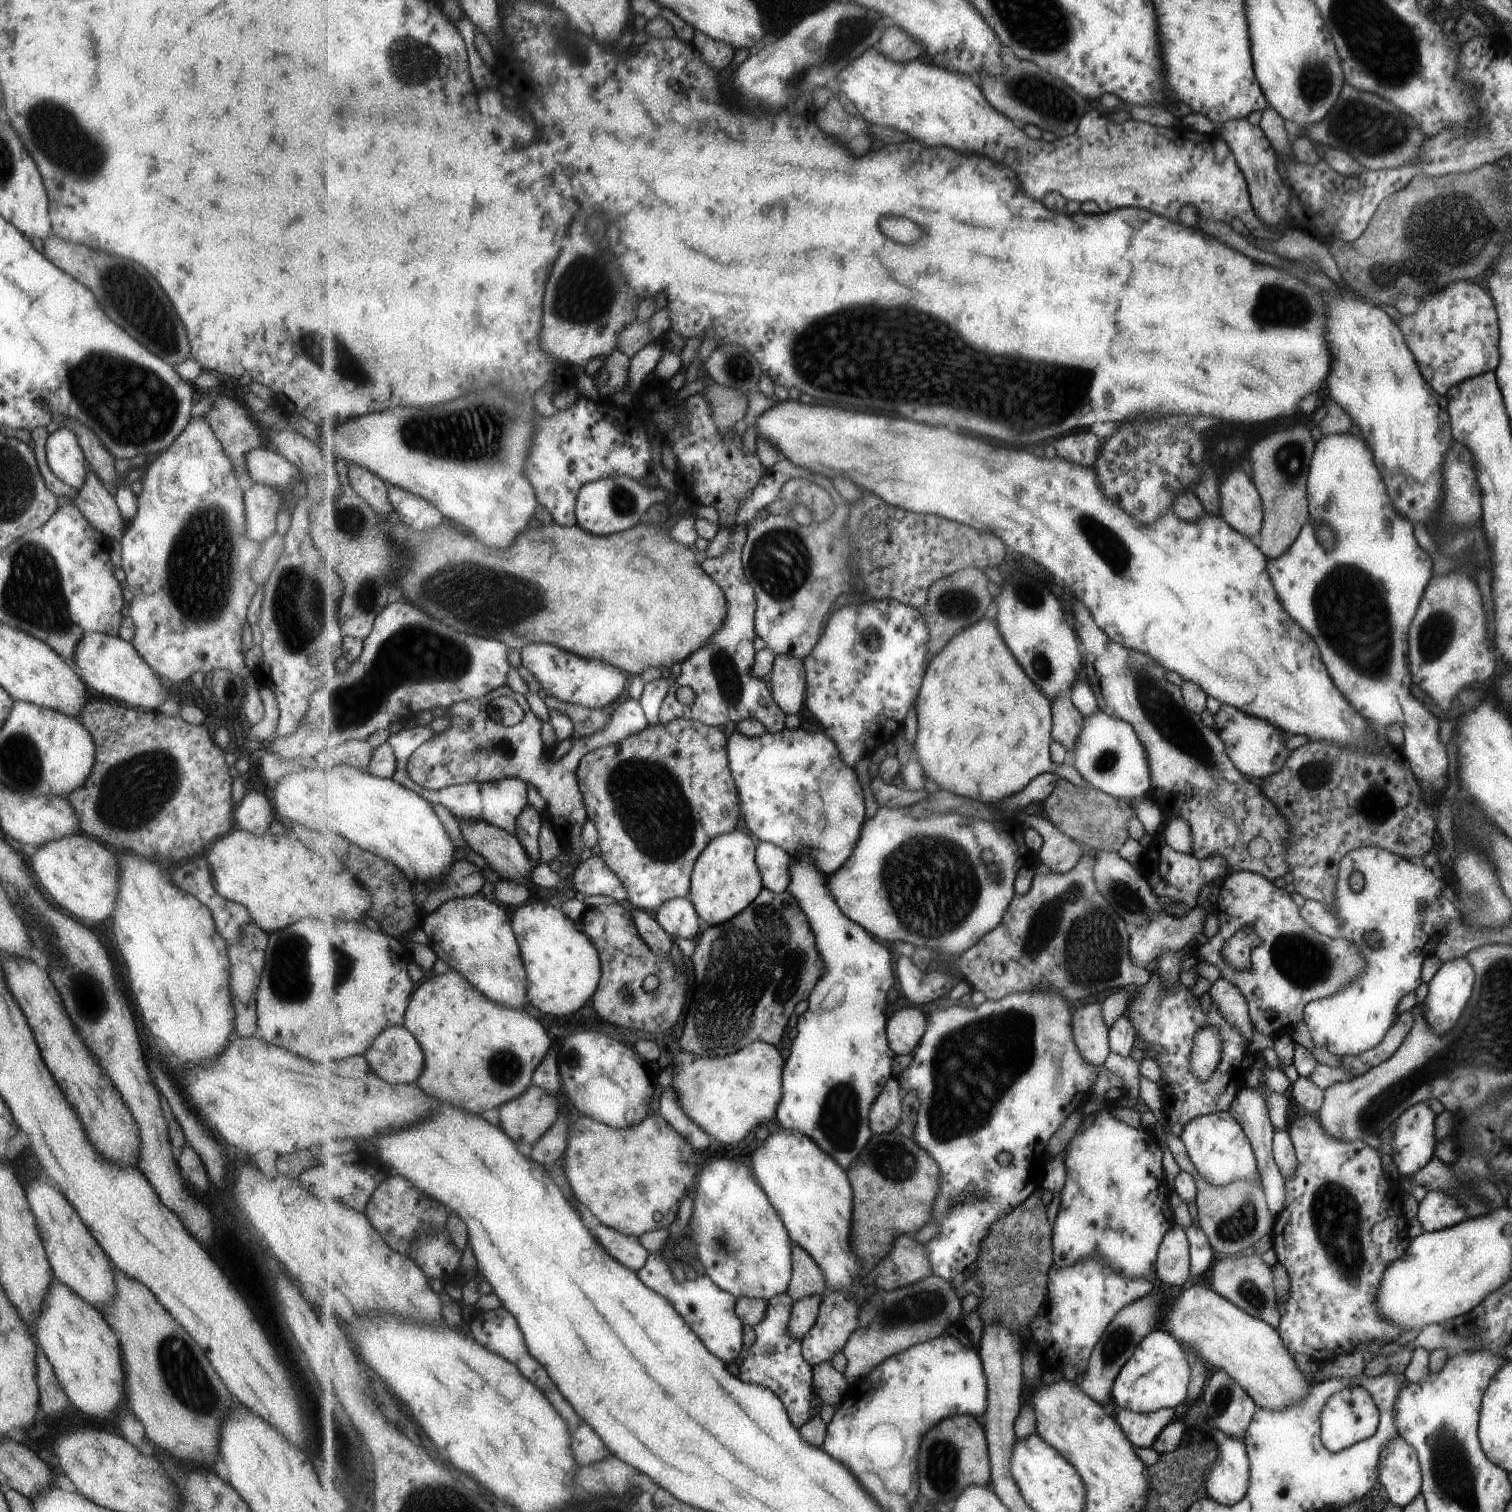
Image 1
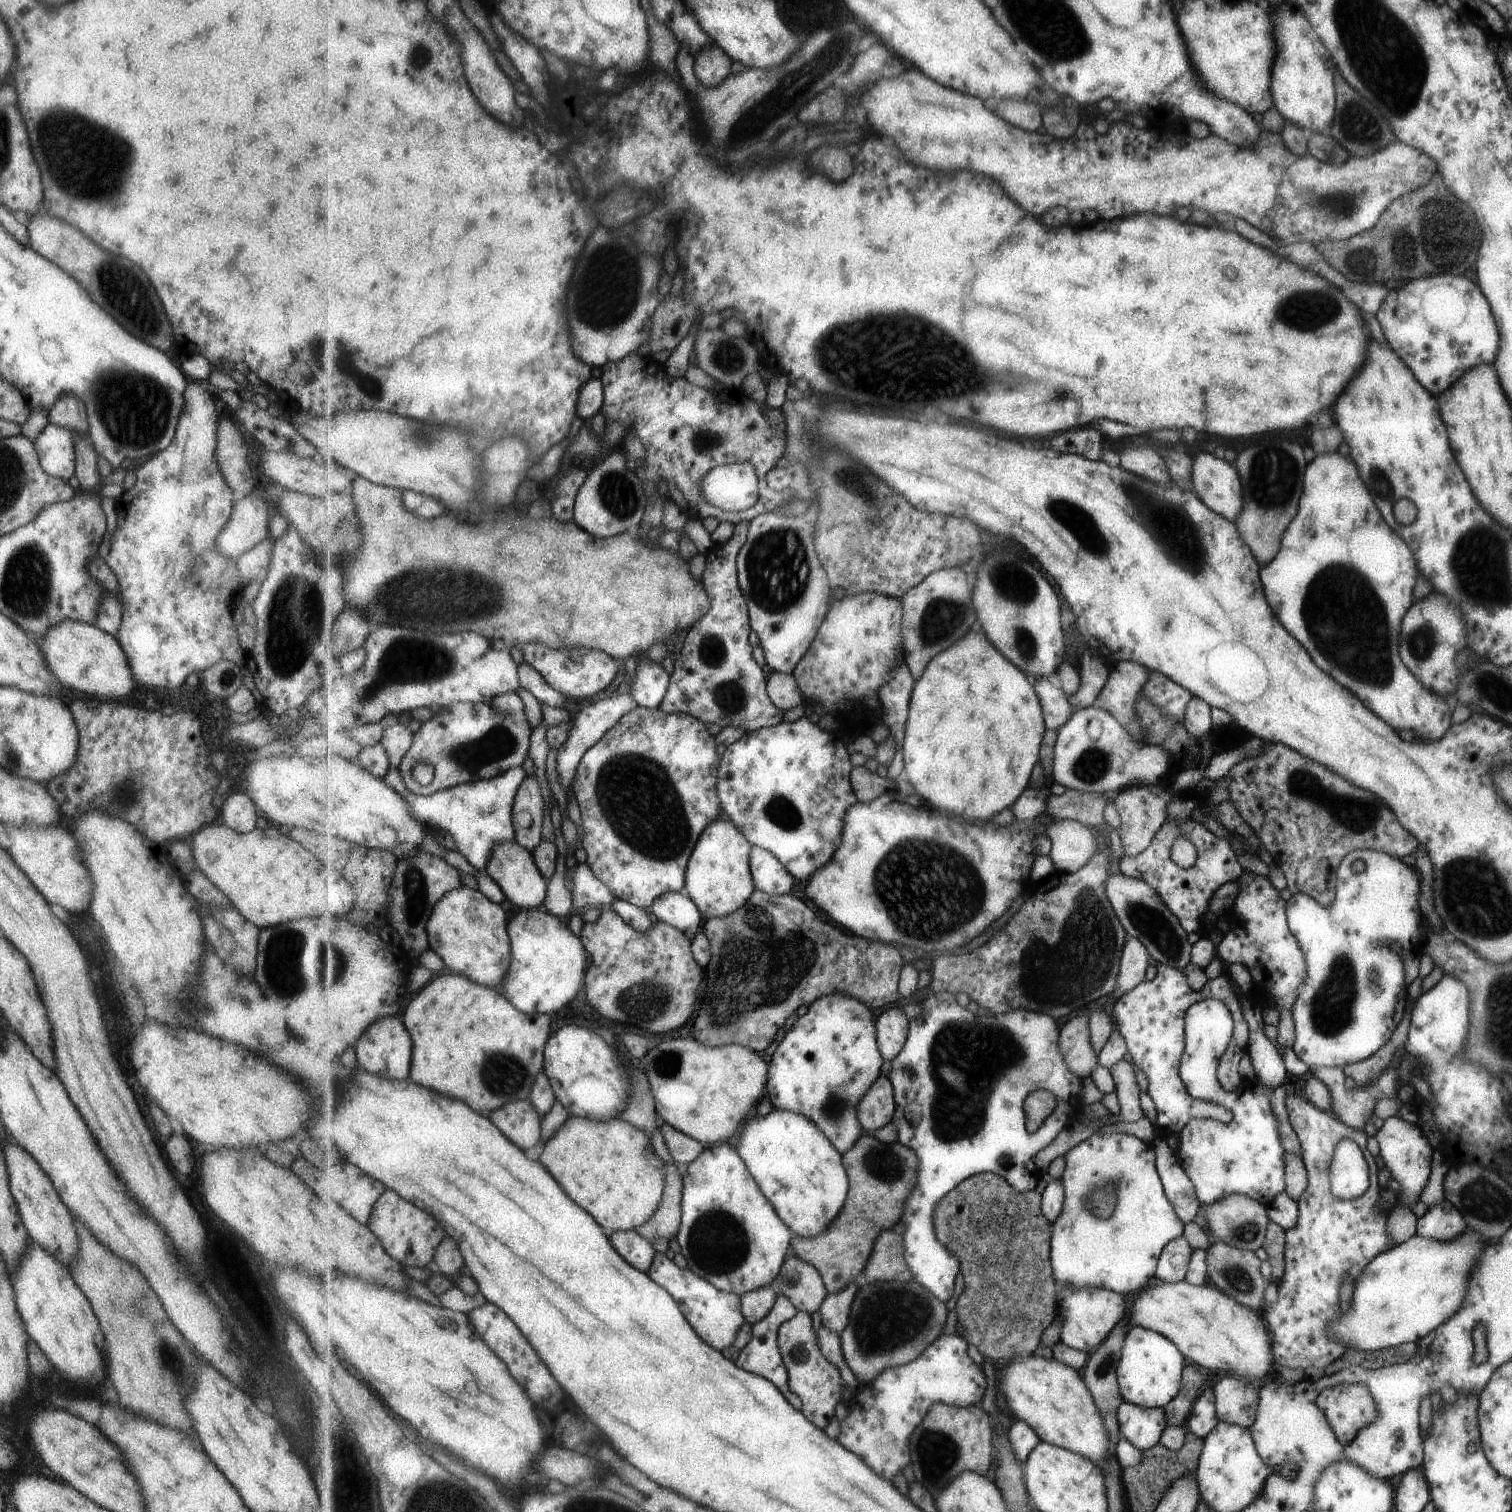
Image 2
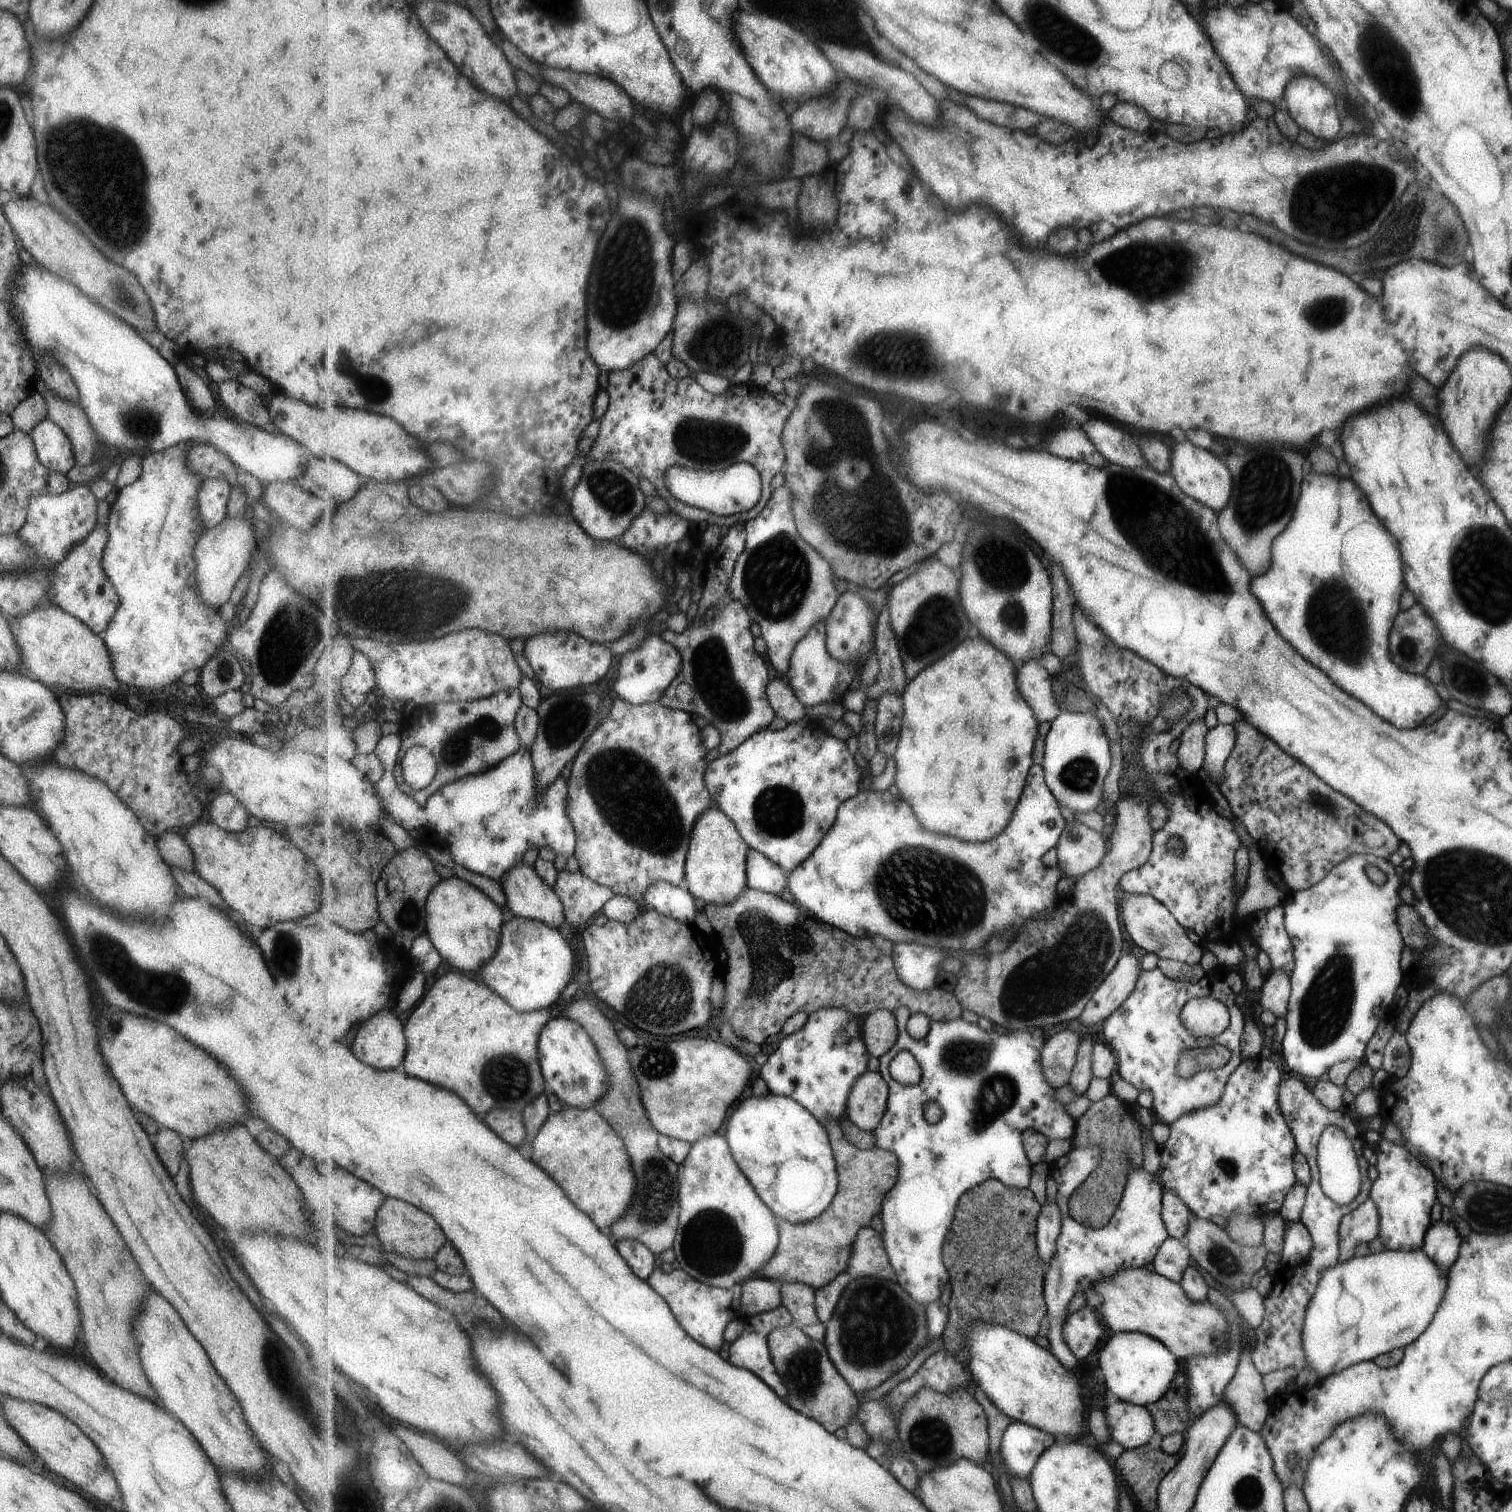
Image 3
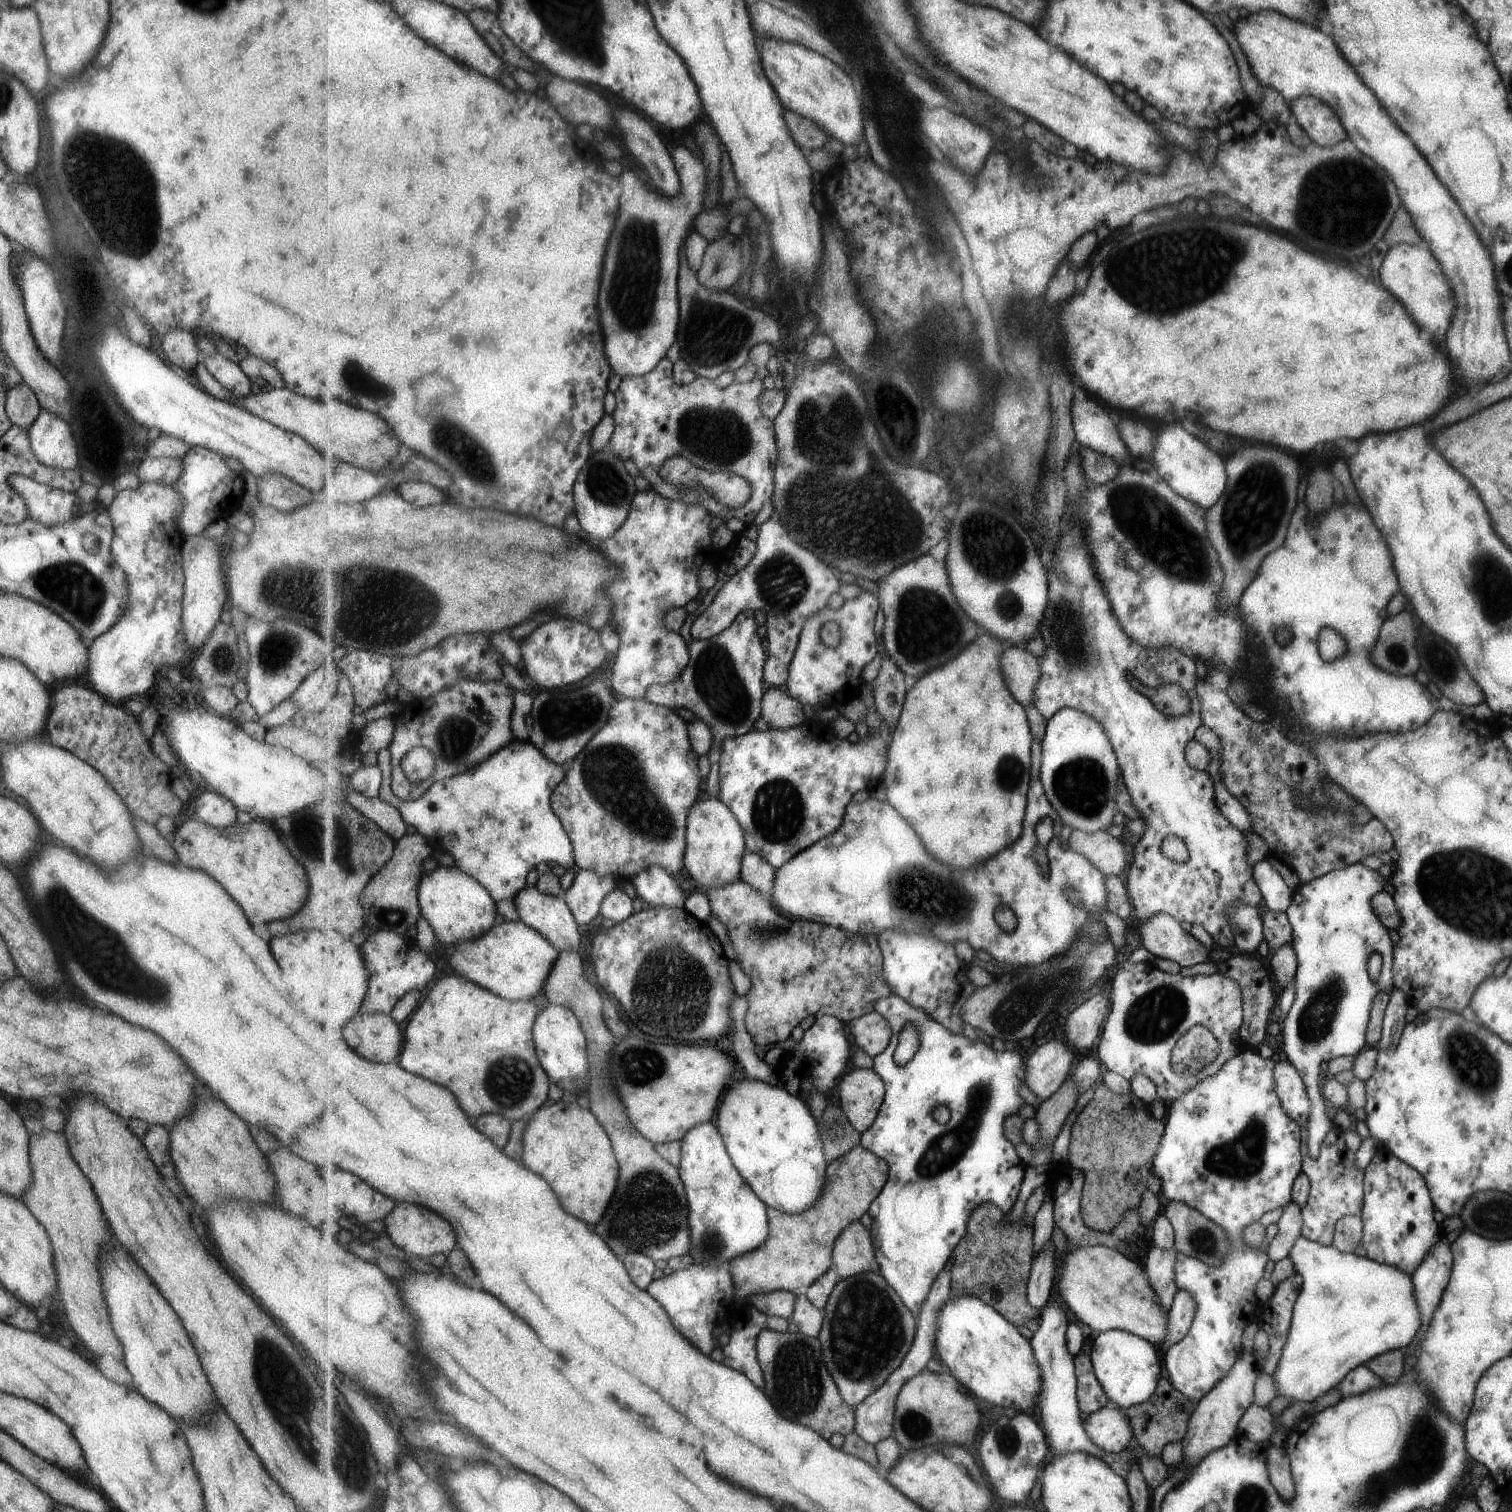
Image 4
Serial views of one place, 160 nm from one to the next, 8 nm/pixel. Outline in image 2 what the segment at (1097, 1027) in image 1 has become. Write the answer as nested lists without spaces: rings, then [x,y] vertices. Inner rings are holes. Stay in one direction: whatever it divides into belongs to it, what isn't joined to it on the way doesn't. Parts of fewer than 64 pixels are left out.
[[[1089,1014],[1071,1018],[1062,1026],[1060,1034],[1062,1053],[1071,1070],[1080,1077],[1090,1077],[1101,1066],[1100,1054],[1094,1049]]]

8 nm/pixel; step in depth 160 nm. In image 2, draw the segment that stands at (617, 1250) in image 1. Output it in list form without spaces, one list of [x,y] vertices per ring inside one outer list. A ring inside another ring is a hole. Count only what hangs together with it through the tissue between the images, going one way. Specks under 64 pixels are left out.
[[[614,1231],[609,1233],[609,1237],[627,1262],[639,1270],[649,1272],[658,1252],[639,1231]]]

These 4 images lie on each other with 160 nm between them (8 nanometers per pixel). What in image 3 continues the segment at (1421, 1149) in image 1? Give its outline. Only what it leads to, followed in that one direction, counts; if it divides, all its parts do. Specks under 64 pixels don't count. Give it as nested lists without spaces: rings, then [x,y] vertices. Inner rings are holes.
[[[1381,1137],[1376,1148],[1379,1152],[1368,1194],[1378,1210],[1378,1236],[1385,1249],[1410,1251],[1419,1248],[1423,1235],[1429,1229],[1429,1208],[1435,1202],[1433,1174],[1421,1166],[1403,1145]]]

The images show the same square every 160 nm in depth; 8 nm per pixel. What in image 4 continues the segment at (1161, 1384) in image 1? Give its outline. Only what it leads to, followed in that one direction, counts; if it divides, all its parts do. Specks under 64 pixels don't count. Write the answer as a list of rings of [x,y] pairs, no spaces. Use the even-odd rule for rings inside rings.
[[[1122,1330],[1100,1333],[1094,1340],[1091,1356],[1099,1382],[1102,1382],[1109,1398],[1119,1406],[1139,1405],[1154,1394],[1159,1382],[1161,1358],[1146,1339]]]

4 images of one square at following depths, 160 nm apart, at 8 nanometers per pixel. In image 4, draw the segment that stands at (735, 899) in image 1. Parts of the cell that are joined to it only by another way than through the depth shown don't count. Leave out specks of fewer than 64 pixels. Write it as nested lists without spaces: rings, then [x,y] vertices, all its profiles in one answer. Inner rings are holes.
[[[715,797],[705,798],[695,804],[691,809],[687,825],[687,872],[691,880],[700,887],[702,892],[709,889],[721,888],[730,885],[741,878],[743,857],[746,856],[746,834],[739,819],[731,812],[721,799]]]

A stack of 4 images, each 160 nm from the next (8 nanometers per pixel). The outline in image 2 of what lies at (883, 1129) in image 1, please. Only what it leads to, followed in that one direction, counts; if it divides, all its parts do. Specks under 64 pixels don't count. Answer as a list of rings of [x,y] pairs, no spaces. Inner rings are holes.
[[[881,1076],[859,1103],[858,1117],[864,1129],[873,1134],[894,1120],[897,1109],[894,1084],[889,1076]]]

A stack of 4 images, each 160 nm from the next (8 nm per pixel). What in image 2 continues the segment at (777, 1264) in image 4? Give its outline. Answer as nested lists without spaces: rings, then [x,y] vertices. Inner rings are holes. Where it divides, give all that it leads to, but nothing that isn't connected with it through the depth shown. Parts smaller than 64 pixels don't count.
[[[869,1133],[843,1156],[850,1176],[846,1205],[826,1233],[812,1239],[795,1235],[793,1245],[793,1252],[799,1258],[817,1267],[830,1294],[846,1289],[866,1270],[880,1235],[901,1222],[910,1196],[918,1185],[920,1165],[920,1158],[911,1147],[899,1141],[884,1143]]]

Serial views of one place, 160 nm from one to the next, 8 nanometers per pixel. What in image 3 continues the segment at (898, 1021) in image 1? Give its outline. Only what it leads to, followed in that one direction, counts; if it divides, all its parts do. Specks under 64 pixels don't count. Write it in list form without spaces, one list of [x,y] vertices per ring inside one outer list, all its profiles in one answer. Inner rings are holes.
[[[879,1009],[867,1016],[863,1026],[864,1039],[870,1054],[880,1059],[898,1041],[898,1018],[889,1009]]]

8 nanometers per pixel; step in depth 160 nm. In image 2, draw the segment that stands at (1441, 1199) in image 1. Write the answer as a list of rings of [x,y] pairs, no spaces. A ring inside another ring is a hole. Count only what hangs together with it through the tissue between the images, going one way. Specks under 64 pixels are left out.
[[[1444,1198],[1439,1204],[1428,1206],[1426,1212],[1416,1218],[1415,1235],[1438,1241],[1449,1240],[1465,1230],[1465,1222],[1460,1212]]]

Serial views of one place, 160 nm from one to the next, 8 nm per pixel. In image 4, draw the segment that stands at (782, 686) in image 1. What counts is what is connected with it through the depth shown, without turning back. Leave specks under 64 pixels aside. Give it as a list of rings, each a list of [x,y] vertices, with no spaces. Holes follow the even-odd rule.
[[[768,686],[762,698],[762,717],[769,722],[773,729],[790,729],[797,725],[808,723],[804,705],[793,698],[786,688]]]

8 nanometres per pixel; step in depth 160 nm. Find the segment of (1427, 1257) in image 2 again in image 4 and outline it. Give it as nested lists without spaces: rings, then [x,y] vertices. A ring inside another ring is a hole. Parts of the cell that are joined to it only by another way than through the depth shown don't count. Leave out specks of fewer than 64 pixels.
[[[1299,1236],[1294,1240],[1287,1256],[1292,1260],[1295,1272],[1300,1274],[1302,1283],[1297,1301],[1294,1302],[1291,1326],[1286,1336],[1286,1344],[1283,1348],[1283,1354],[1276,1365],[1276,1369],[1271,1374],[1274,1378],[1278,1395],[1283,1395],[1285,1398],[1289,1398],[1291,1403],[1296,1400],[1303,1400],[1303,1402],[1314,1401],[1317,1397],[1322,1396],[1330,1388],[1337,1385],[1351,1369],[1354,1369],[1359,1365],[1364,1365],[1365,1362],[1370,1361],[1373,1357],[1379,1356],[1381,1353],[1398,1348],[1405,1349],[1412,1339],[1415,1338],[1416,1333],[1420,1329],[1420,1310],[1416,1305],[1412,1278],[1407,1273],[1399,1270],[1396,1266],[1391,1266],[1387,1263],[1378,1263],[1365,1256],[1360,1257],[1358,1254],[1344,1253],[1343,1251],[1337,1250],[1335,1247],[1320,1245],[1319,1243],[1306,1239],[1303,1236]]]

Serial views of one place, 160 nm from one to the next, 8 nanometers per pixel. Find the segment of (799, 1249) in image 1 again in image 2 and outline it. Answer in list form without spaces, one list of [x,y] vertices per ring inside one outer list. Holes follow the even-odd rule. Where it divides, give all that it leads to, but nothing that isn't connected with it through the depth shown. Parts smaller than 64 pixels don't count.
[[[795,1253],[791,1254],[790,1258],[787,1258],[786,1264],[783,1265],[782,1273],[773,1282],[773,1285],[779,1292],[786,1294],[787,1298],[791,1299],[791,1302],[794,1302],[798,1311],[807,1311],[808,1313],[820,1310],[823,1301],[830,1295],[817,1267],[799,1258]]]

